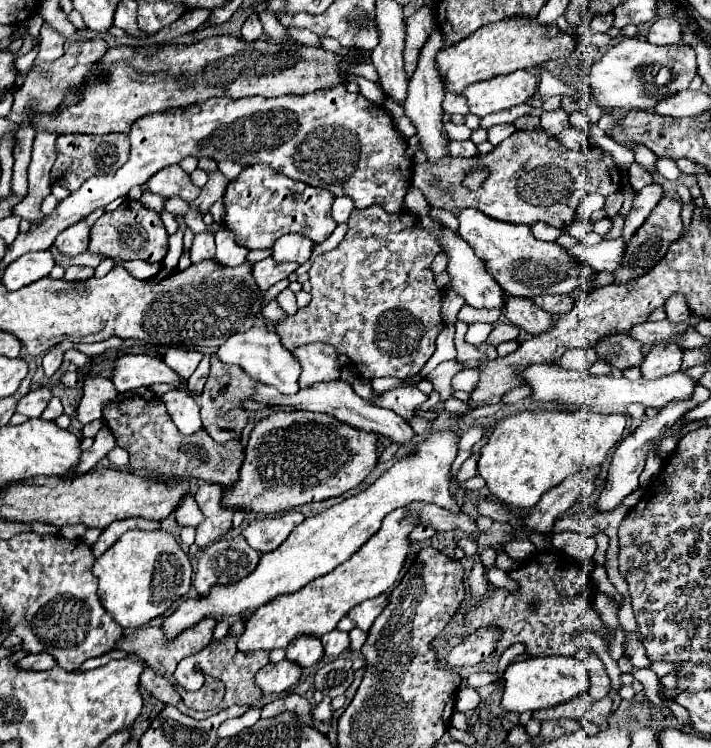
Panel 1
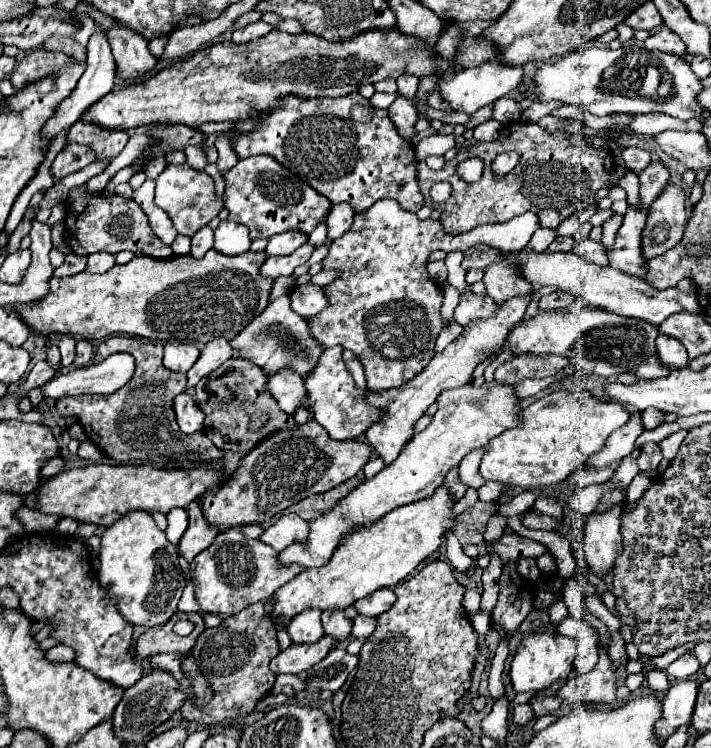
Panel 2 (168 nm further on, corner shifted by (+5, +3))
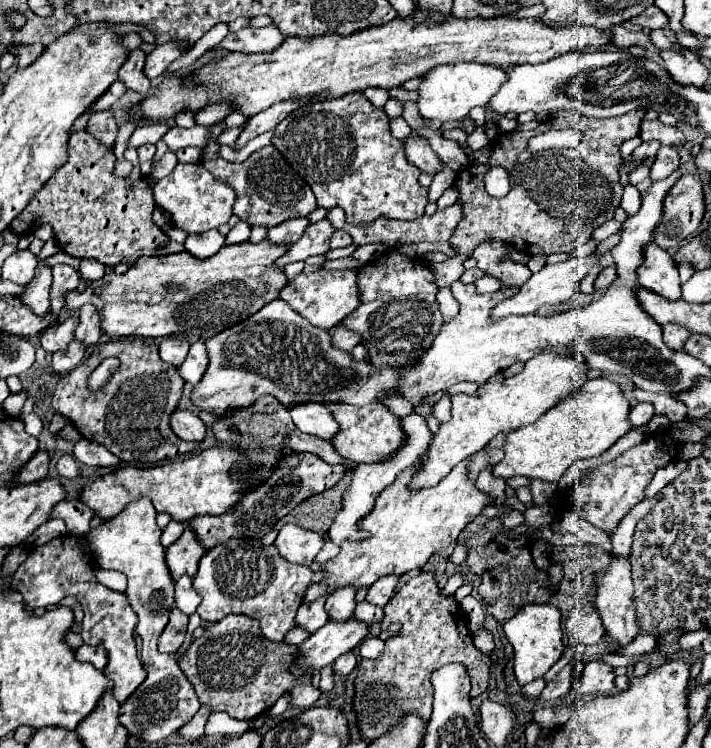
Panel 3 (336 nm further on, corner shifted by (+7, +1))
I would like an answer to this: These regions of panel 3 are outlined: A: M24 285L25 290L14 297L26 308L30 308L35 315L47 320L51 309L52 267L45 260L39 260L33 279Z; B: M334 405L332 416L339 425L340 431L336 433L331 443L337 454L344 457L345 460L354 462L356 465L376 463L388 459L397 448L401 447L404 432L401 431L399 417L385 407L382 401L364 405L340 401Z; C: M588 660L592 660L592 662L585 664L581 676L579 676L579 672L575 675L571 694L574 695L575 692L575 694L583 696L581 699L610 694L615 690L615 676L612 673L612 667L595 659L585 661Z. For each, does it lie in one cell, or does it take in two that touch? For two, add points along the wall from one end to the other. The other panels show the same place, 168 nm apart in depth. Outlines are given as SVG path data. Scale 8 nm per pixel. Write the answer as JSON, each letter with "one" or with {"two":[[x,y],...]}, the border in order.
{"A":"one","B":"one","C":"one"}

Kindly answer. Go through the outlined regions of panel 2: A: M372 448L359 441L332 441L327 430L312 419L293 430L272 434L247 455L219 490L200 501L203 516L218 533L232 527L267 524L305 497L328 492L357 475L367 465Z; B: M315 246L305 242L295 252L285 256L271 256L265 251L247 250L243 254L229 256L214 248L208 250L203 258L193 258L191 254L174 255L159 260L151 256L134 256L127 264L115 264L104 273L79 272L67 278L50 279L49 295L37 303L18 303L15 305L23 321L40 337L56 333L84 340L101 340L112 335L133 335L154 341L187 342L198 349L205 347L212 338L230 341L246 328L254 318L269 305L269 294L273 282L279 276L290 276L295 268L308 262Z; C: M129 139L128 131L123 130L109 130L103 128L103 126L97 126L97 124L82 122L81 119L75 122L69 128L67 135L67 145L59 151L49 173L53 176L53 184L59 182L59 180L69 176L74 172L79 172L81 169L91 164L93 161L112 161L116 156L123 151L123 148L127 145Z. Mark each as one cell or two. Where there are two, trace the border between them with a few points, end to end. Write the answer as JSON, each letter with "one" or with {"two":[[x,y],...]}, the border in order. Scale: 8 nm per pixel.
{"A":"one","B":{"two":[[267,256],[259,271],[264,276],[274,279]]},"C":{"two":[[67,143],[76,142],[86,145],[94,152],[96,159]]}}

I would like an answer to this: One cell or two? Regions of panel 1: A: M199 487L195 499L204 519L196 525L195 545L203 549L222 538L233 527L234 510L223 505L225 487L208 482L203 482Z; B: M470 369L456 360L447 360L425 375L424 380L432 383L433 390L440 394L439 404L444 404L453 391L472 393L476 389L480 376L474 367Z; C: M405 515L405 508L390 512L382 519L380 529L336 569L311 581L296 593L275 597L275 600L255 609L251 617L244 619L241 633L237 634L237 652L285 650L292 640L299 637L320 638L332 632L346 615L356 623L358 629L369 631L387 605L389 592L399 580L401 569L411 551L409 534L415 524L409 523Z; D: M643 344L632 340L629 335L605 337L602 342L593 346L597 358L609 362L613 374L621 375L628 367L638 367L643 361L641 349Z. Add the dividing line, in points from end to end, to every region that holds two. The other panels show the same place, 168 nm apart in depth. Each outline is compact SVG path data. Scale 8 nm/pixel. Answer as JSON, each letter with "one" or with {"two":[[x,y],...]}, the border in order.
{"A":"one","B":{"two":[[464,367],[449,382],[453,390]]},"C":{"two":[[388,592],[381,592],[359,602],[347,614]]},"D":"one"}

